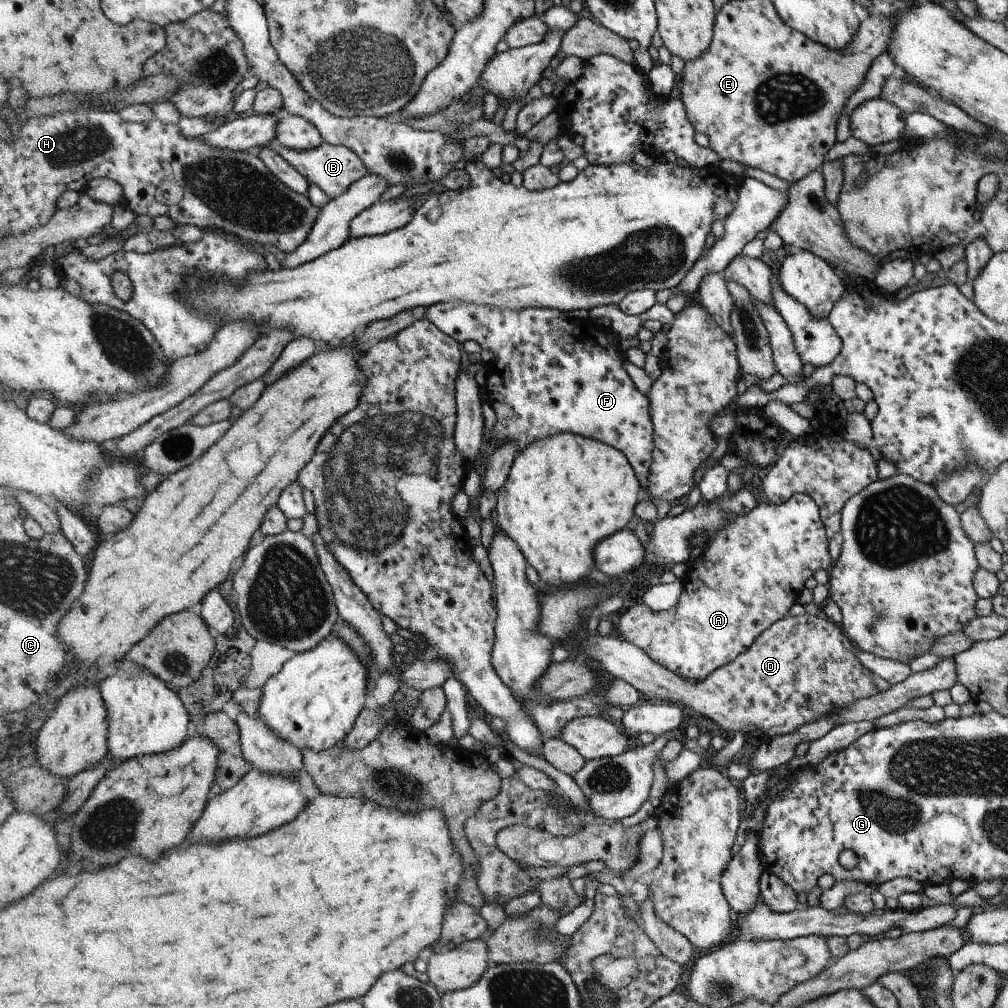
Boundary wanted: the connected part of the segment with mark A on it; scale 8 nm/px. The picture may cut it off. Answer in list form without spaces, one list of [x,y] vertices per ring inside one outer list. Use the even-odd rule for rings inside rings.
[[[804,493],[791,496],[786,502],[761,503],[754,510],[727,525],[706,544],[706,552],[696,561],[689,560],[688,575],[678,604],[663,611],[653,611],[643,602],[629,608],[618,620],[618,634],[641,648],[652,661],[688,680],[703,681],[716,669],[734,661],[776,622],[788,614],[798,600],[804,582],[817,570],[834,566],[829,551],[826,527],[819,505]]]

